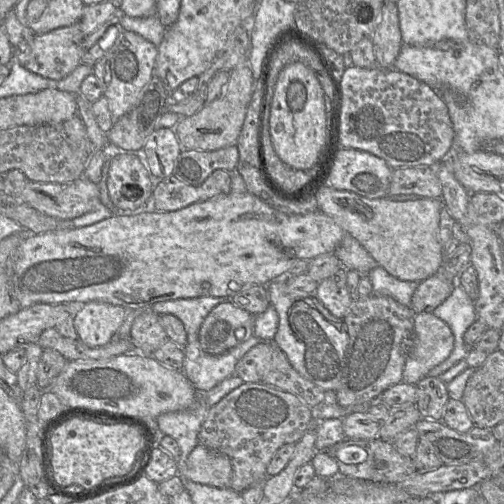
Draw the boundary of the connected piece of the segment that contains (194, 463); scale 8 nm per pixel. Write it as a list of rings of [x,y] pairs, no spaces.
[[[198,444],[187,457],[180,475],[199,484],[229,488],[232,473],[232,463],[226,455]]]

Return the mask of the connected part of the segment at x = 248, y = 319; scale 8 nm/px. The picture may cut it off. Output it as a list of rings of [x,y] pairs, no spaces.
[[[232,302],[214,307],[203,321],[198,339],[201,349],[210,355],[222,355],[250,339],[254,316]]]

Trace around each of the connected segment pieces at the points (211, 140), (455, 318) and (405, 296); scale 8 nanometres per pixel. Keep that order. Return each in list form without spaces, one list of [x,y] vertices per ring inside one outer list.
[[[241,64],[230,71],[229,81],[223,94],[219,98],[212,102],[205,103],[202,109],[192,116],[181,117],[174,129],[183,149],[215,151],[236,145],[252,98],[253,82],[251,68],[248,64]]]
[[[459,284],[450,296],[436,307],[432,314],[444,321],[454,336],[454,347],[447,359],[432,368],[427,376],[438,377],[461,360],[465,360],[470,347],[463,340],[468,327],[477,319],[474,301]]]
[[[377,266],[368,272],[373,294],[389,296],[410,308],[411,298],[419,285],[417,281],[403,281],[390,275],[383,267]]]

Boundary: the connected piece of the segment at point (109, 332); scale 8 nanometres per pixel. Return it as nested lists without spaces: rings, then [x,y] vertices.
[[[92,301],[74,309],[74,327],[86,346],[97,348],[116,338],[126,315],[124,307]]]

